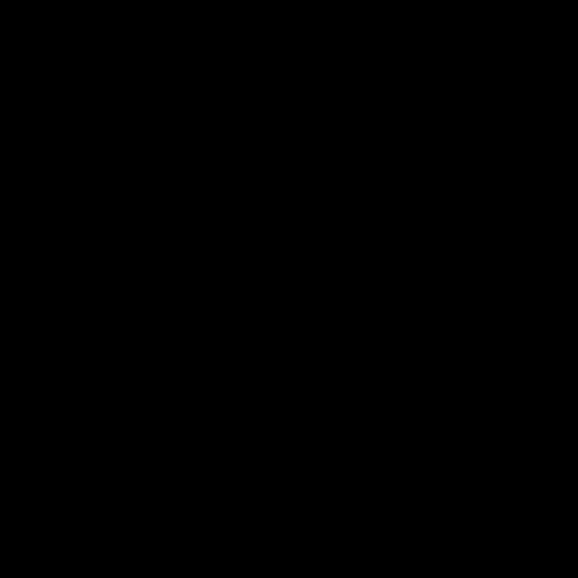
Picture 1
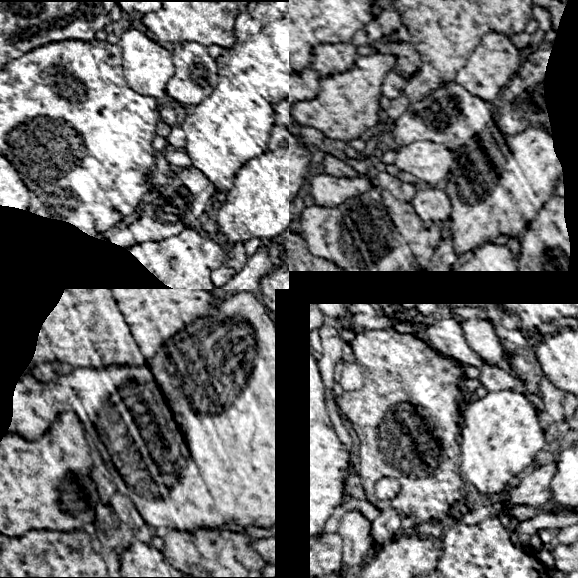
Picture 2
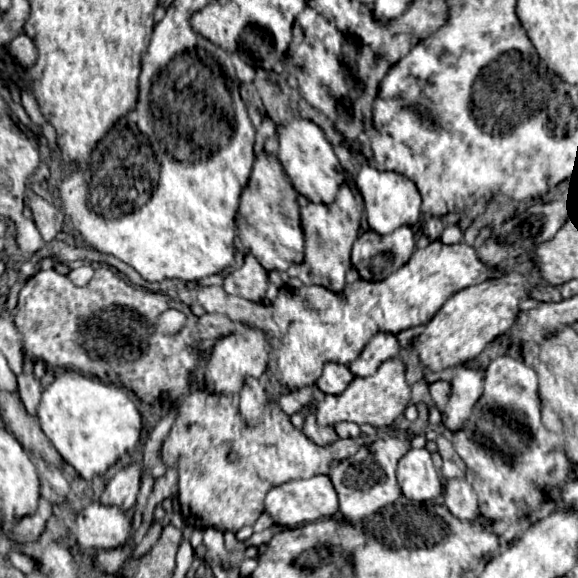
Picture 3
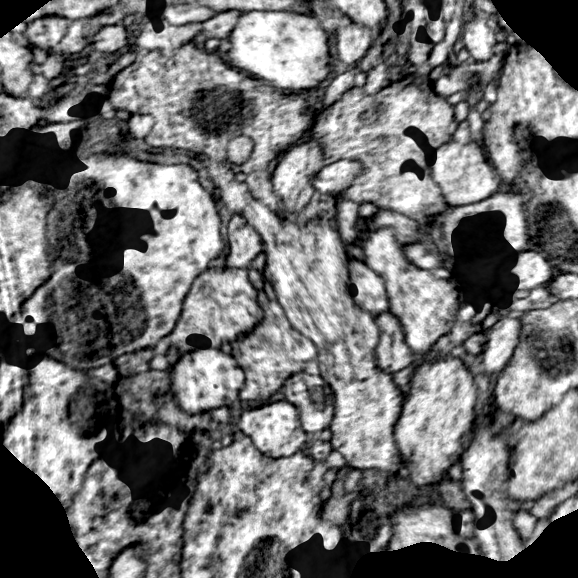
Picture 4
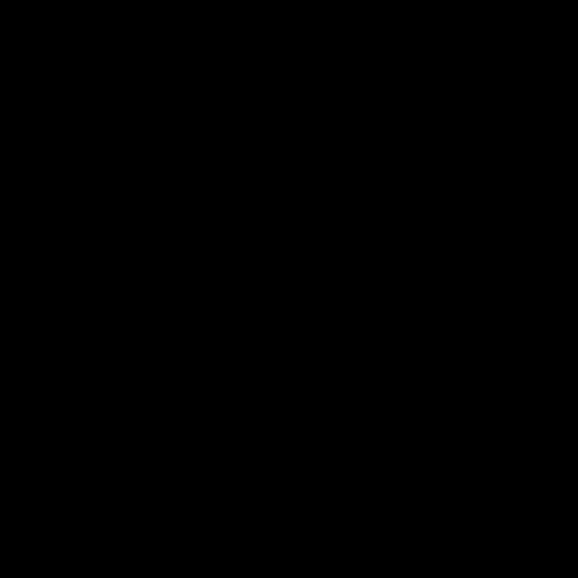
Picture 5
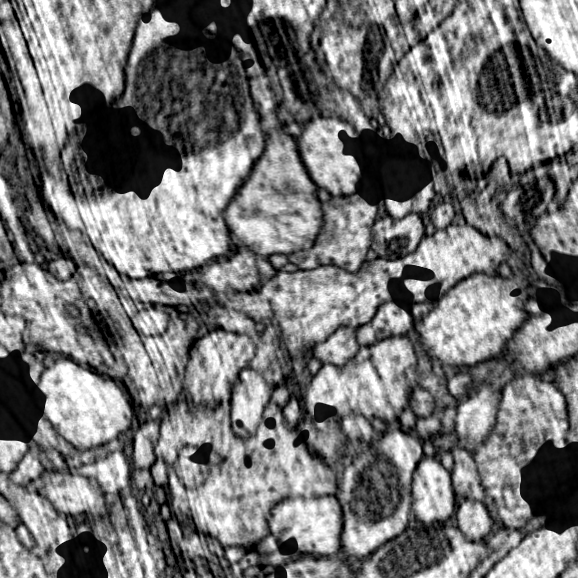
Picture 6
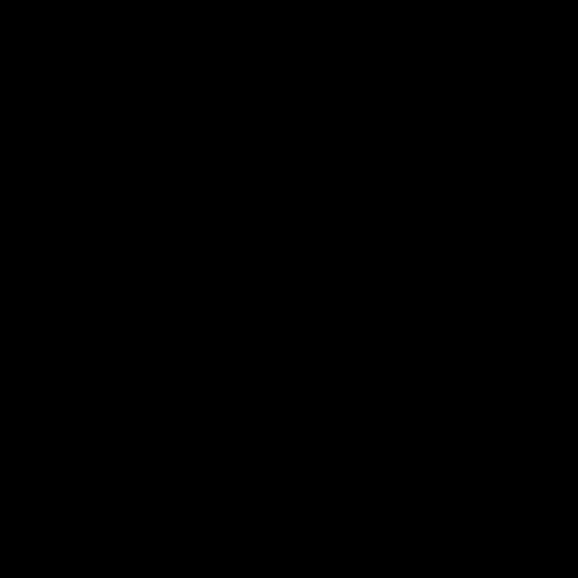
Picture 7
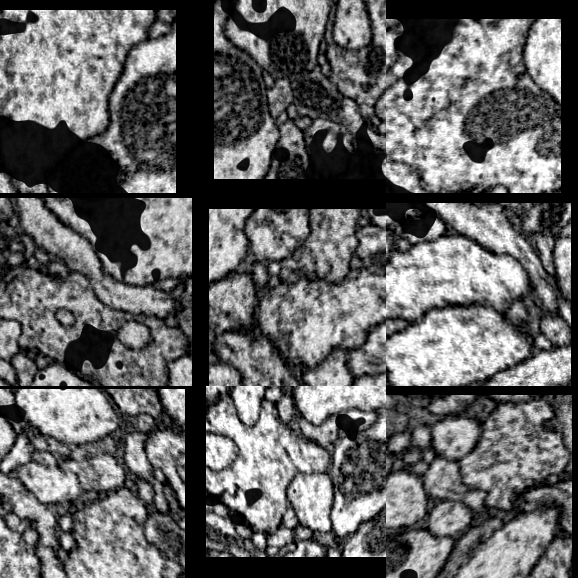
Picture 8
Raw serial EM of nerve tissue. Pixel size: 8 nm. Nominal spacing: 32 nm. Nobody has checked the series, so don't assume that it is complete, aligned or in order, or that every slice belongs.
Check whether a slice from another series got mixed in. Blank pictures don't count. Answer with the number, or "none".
none

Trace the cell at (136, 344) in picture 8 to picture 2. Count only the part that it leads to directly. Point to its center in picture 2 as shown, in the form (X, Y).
(386, 489)

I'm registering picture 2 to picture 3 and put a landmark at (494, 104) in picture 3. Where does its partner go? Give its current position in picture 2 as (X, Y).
(58, 139)

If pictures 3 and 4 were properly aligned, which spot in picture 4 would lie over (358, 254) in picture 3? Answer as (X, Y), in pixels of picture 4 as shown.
(298, 380)

